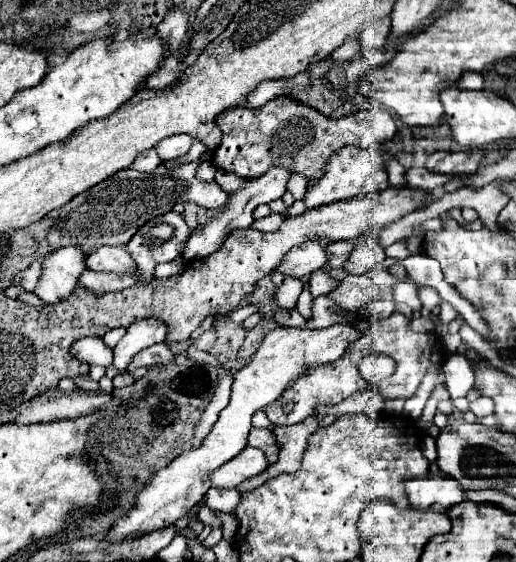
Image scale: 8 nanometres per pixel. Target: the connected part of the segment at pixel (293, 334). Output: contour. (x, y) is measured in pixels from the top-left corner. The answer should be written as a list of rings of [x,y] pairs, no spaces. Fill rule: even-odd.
[[[332,324],[324,330],[310,330],[310,328],[274,328],[266,338],[260,342],[258,352],[252,356],[252,360],[240,368],[234,376],[232,384],[232,396],[230,404],[220,412],[218,422],[214,424],[212,432],[206,436],[204,444],[200,448],[182,452],[176,460],[172,460],[166,468],[158,470],[146,490],[142,490],[132,510],[116,522],[116,526],[108,532],[106,540],[124,540],[128,534],[140,534],[140,532],[154,532],[160,528],[166,528],[174,524],[178,518],[182,518],[194,504],[202,502],[208,488],[210,488],[210,474],[242,452],[242,448],[248,442],[250,432],[250,420],[256,410],[264,408],[266,404],[274,402],[282,390],[290,384],[290,380],[298,378],[306,368],[320,366],[338,360],[348,344],[356,342],[360,338],[360,332],[352,324]]]

